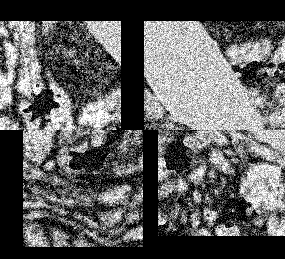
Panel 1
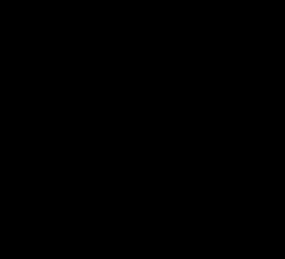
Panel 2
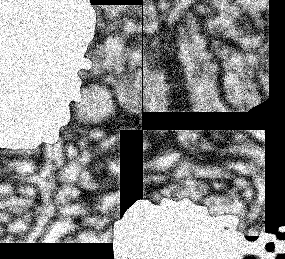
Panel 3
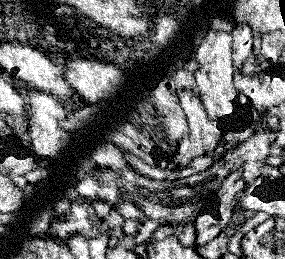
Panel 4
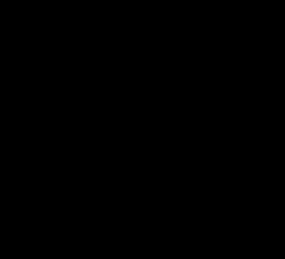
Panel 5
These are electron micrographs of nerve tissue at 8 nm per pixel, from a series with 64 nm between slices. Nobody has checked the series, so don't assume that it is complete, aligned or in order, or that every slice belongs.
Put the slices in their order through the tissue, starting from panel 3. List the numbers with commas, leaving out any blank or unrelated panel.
3, 4, 1

